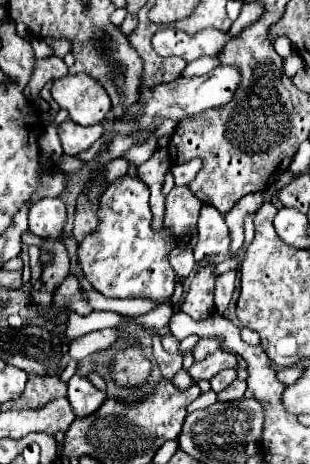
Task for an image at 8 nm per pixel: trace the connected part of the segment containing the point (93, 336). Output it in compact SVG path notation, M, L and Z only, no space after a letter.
M103 329L103 331L87 333L87 335L83 335L83 337L79 337L79 339L75 339L71 343L69 357L73 357L75 361L81 361L89 353L99 351L99 349L105 349L111 341L115 341L115 337L117 337L117 331L115 329Z

